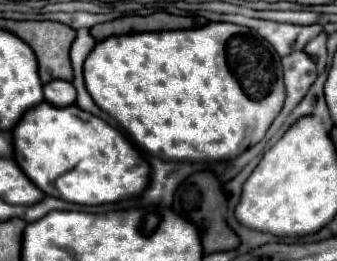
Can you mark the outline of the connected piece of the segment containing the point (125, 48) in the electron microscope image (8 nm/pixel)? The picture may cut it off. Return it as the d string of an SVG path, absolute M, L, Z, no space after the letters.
M210 23L200 29L180 29L160 33L152 31L108 37L100 41L84 61L86 89L94 99L94 103L104 113L114 117L142 151L154 157L166 161L204 161L204 163L234 159L242 151L264 139L270 123L276 119L284 103L284 87L282 81L276 79L272 55L256 37L242 35L248 31L250 31L248 27L234 23Z

